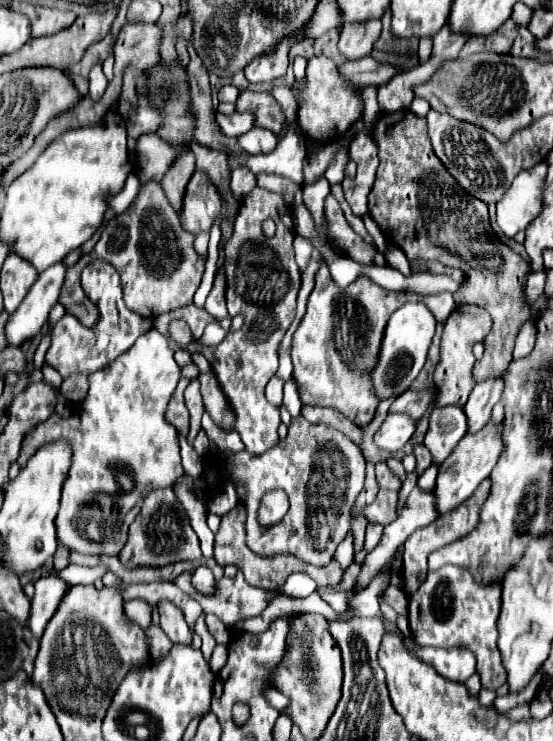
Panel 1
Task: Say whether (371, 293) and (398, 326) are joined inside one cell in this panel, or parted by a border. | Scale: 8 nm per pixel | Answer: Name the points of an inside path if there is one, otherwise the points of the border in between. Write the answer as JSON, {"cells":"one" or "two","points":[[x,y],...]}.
{"cells":"two","points":[[372,374],[379,361],[384,329],[386,329],[386,325],[395,310],[398,310],[407,302],[422,302],[425,303],[434,315],[436,323]]}

